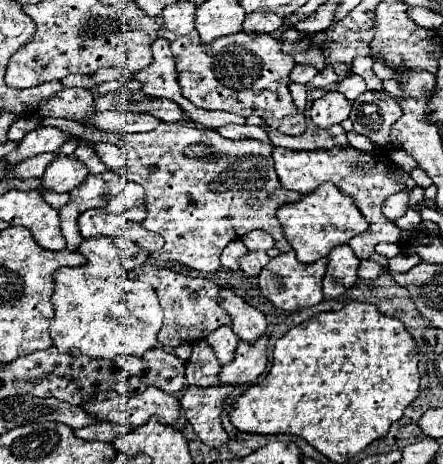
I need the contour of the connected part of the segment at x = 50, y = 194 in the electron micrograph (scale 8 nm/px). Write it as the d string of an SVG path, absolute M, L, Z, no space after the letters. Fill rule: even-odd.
M41 190L43 192L43 198L45 198L45 202L49 204L49 206L53 206L55 210L61 210L67 202L69 202L69 194L65 192L65 194L57 194L57 192L53 192L53 190Z

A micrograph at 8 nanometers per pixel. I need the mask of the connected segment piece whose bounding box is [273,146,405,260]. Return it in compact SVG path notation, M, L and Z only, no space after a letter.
M333 146L329 150L321 148L321 150L299 150L299 152L287 150L287 148L275 148L273 160L275 160L275 170L279 174L279 180L287 190L295 190L299 194L309 194L319 184L331 180L331 182L335 182L335 186L339 186L339 190L343 194L347 194L355 200L357 208L363 212L365 220L369 222L369 230L349 242L349 246L353 248L357 258L361 258L361 260L371 258L375 254L375 246L379 242L399 242L401 228L397 228L397 224L389 222L381 214L383 200L395 192L405 190L405 184L397 178L401 170L389 158L387 148L379 148L375 154L369 154L369 156L351 146Z

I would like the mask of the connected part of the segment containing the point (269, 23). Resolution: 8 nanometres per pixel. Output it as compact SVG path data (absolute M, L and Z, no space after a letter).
M251 12L245 16L243 30L245 32L267 32L273 34L283 26L283 20L273 12Z

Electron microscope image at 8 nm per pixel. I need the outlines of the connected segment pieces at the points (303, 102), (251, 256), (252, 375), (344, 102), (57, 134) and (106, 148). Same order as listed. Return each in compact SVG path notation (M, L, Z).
M289 84L289 92L293 96L295 106L303 112L305 106L307 106L307 88L305 88L305 84Z
M253 250L253 252L247 252L245 258L241 258L239 266L247 276L257 276L267 262L269 262L269 256L263 250Z
M263 334L257 344L239 342L235 360L221 370L221 384L255 382L267 368L267 340L269 336Z
M329 90L323 98L313 102L311 120L319 128L329 128L349 118L349 112L351 112L351 102L341 92Z
M37 128L33 132L29 132L21 142L19 146L7 154L7 160L11 164L17 164L17 162L23 162L25 158L31 158L31 156L37 156L37 154L43 154L43 152L59 152L59 148L71 138L69 132L61 132L59 128Z
M99 142L99 144L93 144L99 158L105 162L105 166L109 170L123 170L125 168L125 154L121 148L113 146L113 144L107 144L107 142Z

